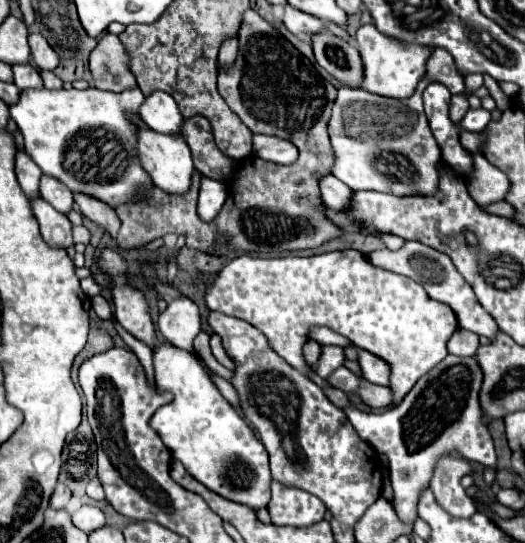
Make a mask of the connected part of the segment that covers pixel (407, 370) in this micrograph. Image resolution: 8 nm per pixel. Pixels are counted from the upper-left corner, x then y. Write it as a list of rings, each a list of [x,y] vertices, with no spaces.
[[[354,249],[332,251],[316,257],[236,257],[218,273],[212,287],[208,287],[206,305],[210,311],[244,319],[260,329],[266,335],[272,351],[286,359],[294,369],[304,373],[312,371],[302,357],[302,347],[308,341],[310,327],[324,325],[340,333],[342,337],[350,339],[352,345],[370,351],[390,365],[390,389],[394,395],[390,405],[398,405],[414,387],[414,383],[448,355],[446,341],[458,329],[456,315],[450,311],[450,307],[430,299],[422,285],[410,281],[408,277],[370,265],[366,257]]]

